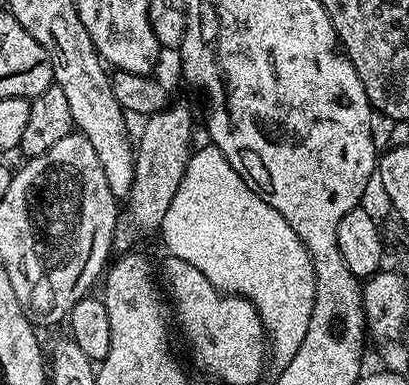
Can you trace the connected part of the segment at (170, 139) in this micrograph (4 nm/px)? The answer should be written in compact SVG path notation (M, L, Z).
M169 104L165 110L147 119L140 142L135 143L136 176L116 220L116 234L112 248L116 252L128 252L143 240L144 234L156 234L162 224L162 216L174 201L174 192L182 184L188 160L192 156L192 110L188 106Z

